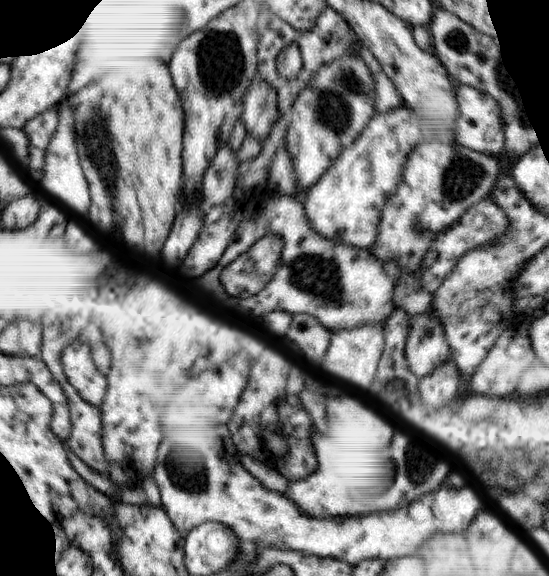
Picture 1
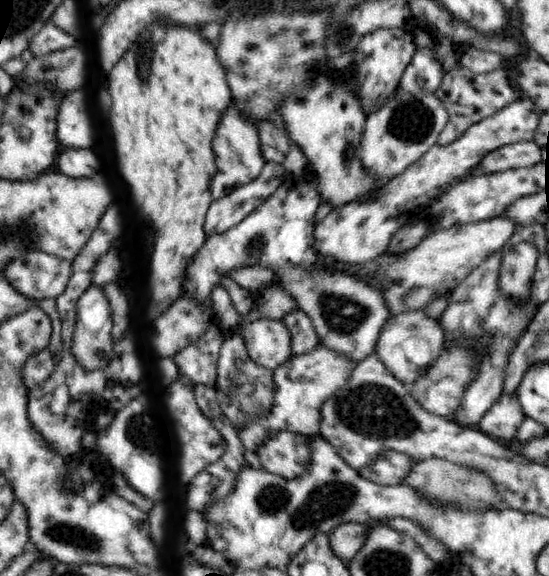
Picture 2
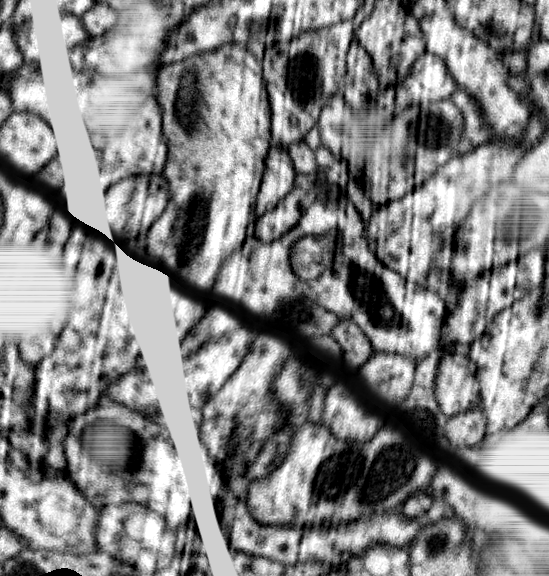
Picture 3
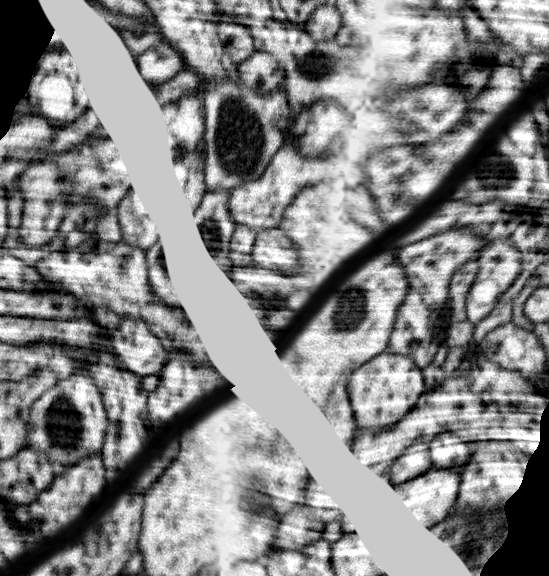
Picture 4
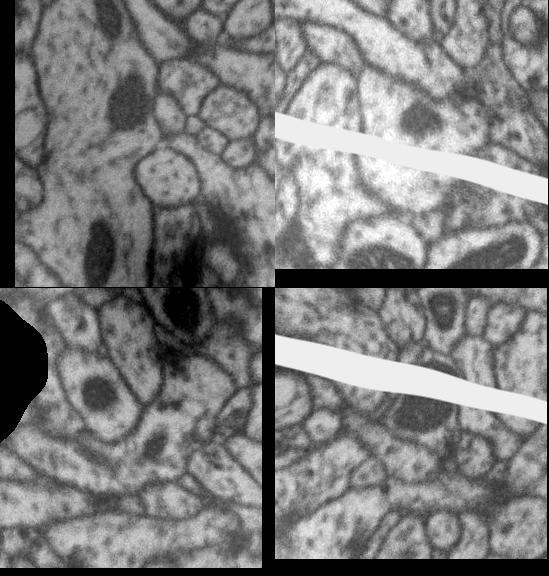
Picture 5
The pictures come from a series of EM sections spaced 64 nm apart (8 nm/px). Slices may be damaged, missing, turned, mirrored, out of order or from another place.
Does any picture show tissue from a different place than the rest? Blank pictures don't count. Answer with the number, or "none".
none

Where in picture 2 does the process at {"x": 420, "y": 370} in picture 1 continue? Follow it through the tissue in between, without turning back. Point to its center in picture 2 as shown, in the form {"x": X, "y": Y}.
{"x": 409, "y": 345}

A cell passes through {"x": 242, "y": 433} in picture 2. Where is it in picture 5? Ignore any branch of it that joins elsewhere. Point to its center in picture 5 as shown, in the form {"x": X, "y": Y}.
{"x": 472, "y": 354}

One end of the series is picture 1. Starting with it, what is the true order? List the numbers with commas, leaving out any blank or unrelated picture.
1, 3, 2, 4, 5

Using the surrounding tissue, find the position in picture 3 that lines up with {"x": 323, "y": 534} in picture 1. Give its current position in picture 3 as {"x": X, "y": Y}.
{"x": 258, "y": 536}

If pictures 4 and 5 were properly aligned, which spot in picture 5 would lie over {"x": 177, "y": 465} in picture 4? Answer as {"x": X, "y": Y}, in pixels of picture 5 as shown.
{"x": 50, "y": 104}

